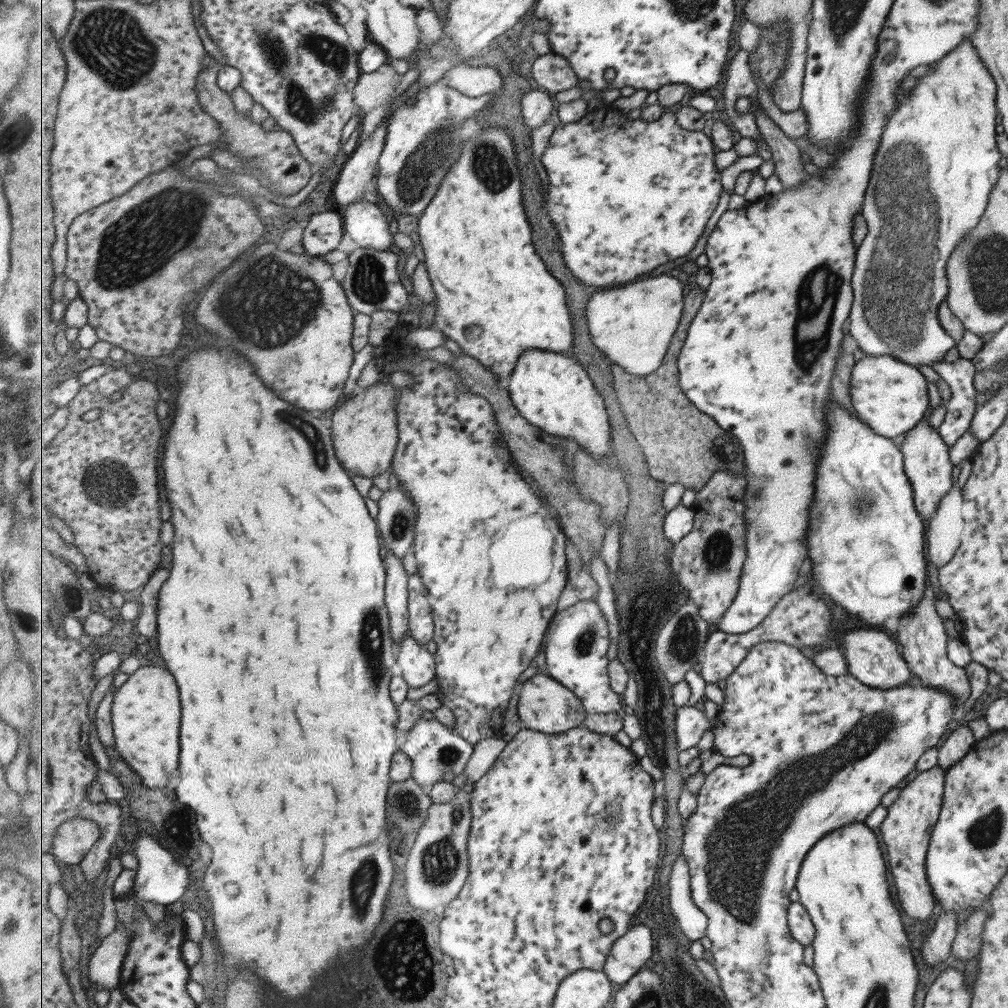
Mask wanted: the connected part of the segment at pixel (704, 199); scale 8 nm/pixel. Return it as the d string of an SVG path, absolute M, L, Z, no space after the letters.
M611 104L597 107L593 111L587 111L583 118L569 123L555 124L555 129L548 140L548 146L543 153L541 162L546 174L548 175L549 187L545 191L544 208L549 212L548 217L553 226L559 230L561 234L561 250L563 250L563 258L567 262L567 266L571 268L571 272L585 284L585 286L593 286L593 288L611 288L611 286L619 286L621 284L629 284L629 282L637 282L645 275L653 272L659 266L665 266L671 261L683 259L685 255L697 246L697 240L705 234L705 226L709 222L709 218L713 216L715 208L721 202L721 194L723 194L722 172L717 163L715 163L715 144L711 136L706 130L694 131L687 130L679 125L677 112L663 113L663 116L655 122L647 122L641 117L631 120L627 116L627 112L614 107Z

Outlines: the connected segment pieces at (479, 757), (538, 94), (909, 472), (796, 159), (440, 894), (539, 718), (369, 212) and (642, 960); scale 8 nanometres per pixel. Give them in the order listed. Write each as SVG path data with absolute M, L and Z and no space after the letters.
M501 737L486 739L475 745L474 753L464 770L464 776L467 777L465 784L474 783L475 785L497 762L505 748L505 740L502 740Z
M541 88L528 90L523 94L522 110L525 122L535 128L555 117L557 103L553 94L541 91Z
M921 418L911 430L907 430L904 433L903 441L899 446L899 450L902 454L902 466L911 484L911 490L913 490L913 505L917 514L923 518L923 520L929 520L939 502L949 490L953 483L953 476L951 476L951 461L949 461L948 446L939 438L937 430L933 429L929 425L929 418Z
M765 108L762 109L761 113L757 113L756 126L776 162L776 175L782 188L797 187L799 183L803 183L809 177L800 158L801 150L797 147L795 140L787 136L775 120L769 118Z
M459 789L449 803L431 805L421 831L409 854L407 894L413 906L423 910L437 910L447 906L461 893L469 877L468 842L472 829L472 793Z
M547 673L533 675L533 678L527 680L521 688L519 718L523 728L559 736L561 733L567 733L584 725L587 715L582 699L575 694L575 691Z
M361 200L339 210L343 212L345 231L355 244L380 252L393 250L395 238L391 225L377 204Z
M645 924L635 925L615 941L604 970L613 982L624 985L647 964L655 951L656 938L651 928Z

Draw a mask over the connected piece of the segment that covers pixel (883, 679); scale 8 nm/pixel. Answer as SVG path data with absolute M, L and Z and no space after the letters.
M857 627L857 630L845 632L839 639L841 639L841 653L845 655L846 672L854 675L865 686L872 689L889 690L889 688L897 688L897 686L907 684L913 677L907 663L898 651L899 646L895 639L883 628Z

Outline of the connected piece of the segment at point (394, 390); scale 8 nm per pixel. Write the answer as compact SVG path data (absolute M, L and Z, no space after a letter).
M373 383L365 391L341 402L331 416L332 438L336 454L343 466L353 475L373 478L389 470L394 462L399 444L398 410L399 386L389 383Z

